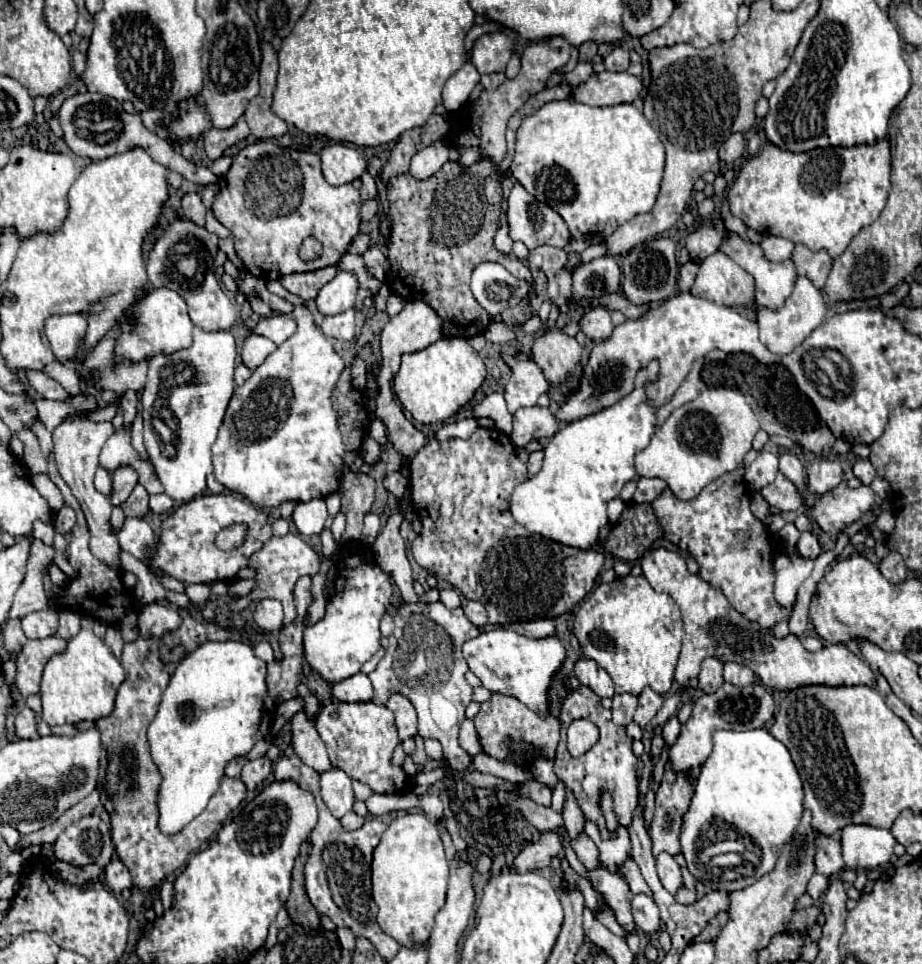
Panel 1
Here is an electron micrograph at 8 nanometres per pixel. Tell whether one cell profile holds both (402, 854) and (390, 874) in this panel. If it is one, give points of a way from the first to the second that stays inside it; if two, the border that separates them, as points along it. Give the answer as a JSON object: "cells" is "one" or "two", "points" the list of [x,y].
{"cells":"one","points":[[396,864]]}

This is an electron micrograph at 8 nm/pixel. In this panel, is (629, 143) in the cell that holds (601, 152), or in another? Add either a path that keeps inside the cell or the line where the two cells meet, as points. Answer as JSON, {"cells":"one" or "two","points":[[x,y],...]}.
{"cells":"one","points":[[615,151]]}

